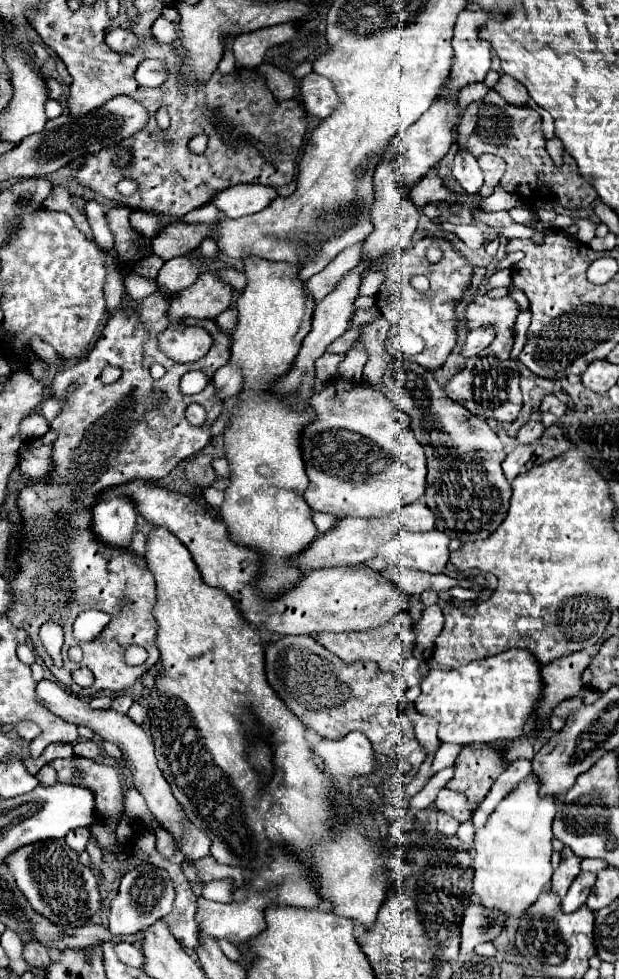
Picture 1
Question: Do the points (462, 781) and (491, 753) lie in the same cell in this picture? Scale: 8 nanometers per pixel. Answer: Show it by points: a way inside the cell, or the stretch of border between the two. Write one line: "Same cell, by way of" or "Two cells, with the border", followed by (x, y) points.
Same cell, by way of (475, 778)

